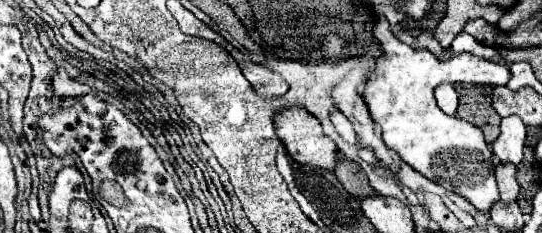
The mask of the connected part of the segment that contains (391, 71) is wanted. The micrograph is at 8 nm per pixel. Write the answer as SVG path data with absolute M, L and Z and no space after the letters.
M386 19L376 21L374 35L382 45L382 55L368 71L368 81L362 97L370 117L382 129L386 147L398 153L400 159L414 171L422 173L444 189L466 197L478 211L488 213L498 199L492 151L478 127L436 109L434 87L442 81L506 85L510 79L508 65L500 65L470 53L456 55L448 61L438 61L428 49L398 41L392 35L390 23Z

